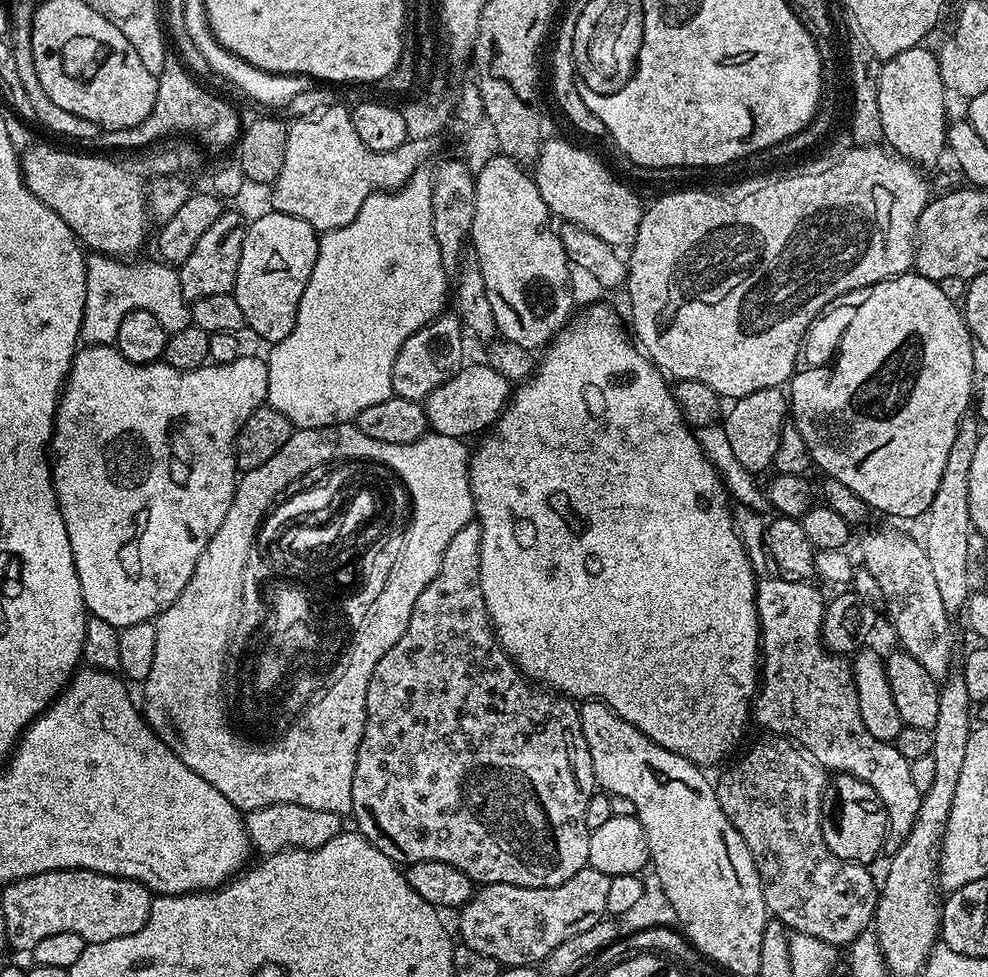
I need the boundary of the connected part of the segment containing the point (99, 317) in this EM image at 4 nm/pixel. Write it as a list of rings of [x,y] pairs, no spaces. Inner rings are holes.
[[[91,253],[85,259],[86,306],[83,308],[80,327],[80,340],[85,345],[113,345],[122,318],[134,309],[149,310],[168,335],[184,330],[191,324],[191,305],[182,290],[179,271],[173,265],[156,260],[154,262],[138,261],[131,262],[107,256],[104,253]]]

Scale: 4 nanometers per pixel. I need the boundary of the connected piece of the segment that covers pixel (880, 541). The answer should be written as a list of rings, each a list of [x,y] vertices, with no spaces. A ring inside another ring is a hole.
[[[876,528],[868,532],[861,542],[864,564],[876,579],[884,595],[884,608],[892,619],[892,628],[900,639],[899,647],[914,659],[938,682],[947,679],[954,668],[952,663],[952,628],[950,615],[938,594],[937,581],[930,570],[927,550],[919,539],[907,536],[896,528]]]

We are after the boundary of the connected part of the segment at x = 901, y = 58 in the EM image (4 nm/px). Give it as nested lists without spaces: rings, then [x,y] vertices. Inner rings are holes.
[[[928,46],[902,50],[894,58],[883,61],[878,82],[878,111],[882,117],[883,143],[895,155],[911,160],[917,166],[936,164],[946,152],[946,89],[940,73],[937,53]]]

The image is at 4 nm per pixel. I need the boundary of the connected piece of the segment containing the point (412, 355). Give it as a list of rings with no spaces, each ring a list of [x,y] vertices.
[[[452,310],[445,311],[430,321],[427,328],[410,334],[410,338],[402,342],[402,350],[398,350],[398,358],[394,358],[393,393],[407,400],[423,402],[435,388],[442,386],[442,382],[446,382],[454,373],[460,371],[465,363],[464,339],[466,339],[464,325]]]

